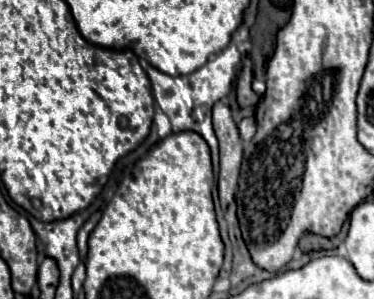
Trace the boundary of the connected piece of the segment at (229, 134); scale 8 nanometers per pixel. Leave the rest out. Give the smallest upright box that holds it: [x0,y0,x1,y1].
[213,101,243,207]

